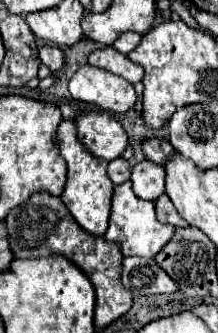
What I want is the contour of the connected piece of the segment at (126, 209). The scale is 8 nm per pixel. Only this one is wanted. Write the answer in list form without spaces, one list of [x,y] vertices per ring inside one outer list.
[[[125,181],[125,183],[117,185],[115,187],[115,193],[113,193],[109,227],[107,227],[107,231],[105,231],[103,237],[107,241],[117,241],[121,245],[123,255],[137,255],[137,257],[149,257],[149,259],[155,257],[169,243],[169,239],[175,233],[175,227],[173,225],[159,223],[157,217],[155,217],[153,207],[155,207],[153,203],[143,201],[143,199],[139,199],[133,193],[131,181]]]

